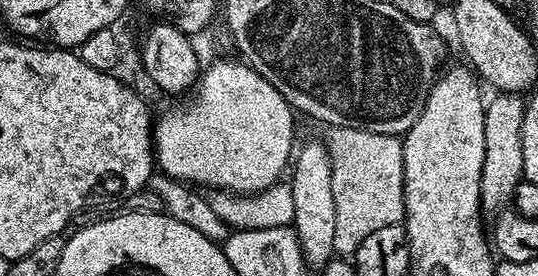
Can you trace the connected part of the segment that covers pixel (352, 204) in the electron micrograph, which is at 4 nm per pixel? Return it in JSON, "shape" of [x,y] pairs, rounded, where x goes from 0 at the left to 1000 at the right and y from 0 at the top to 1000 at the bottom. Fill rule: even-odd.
{"shape":[[[619,460],[608,482],[621,670],[621,913],[654,931],[688,844],[717,815],[749,812],[751,522],[738,493],[656,460]]]}

